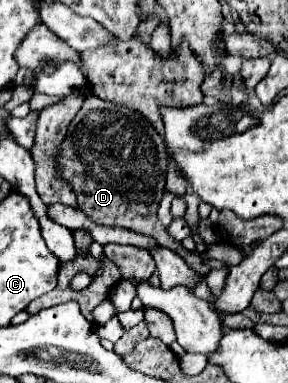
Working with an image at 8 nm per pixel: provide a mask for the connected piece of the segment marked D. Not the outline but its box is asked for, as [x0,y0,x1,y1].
[59,95,211,275]

